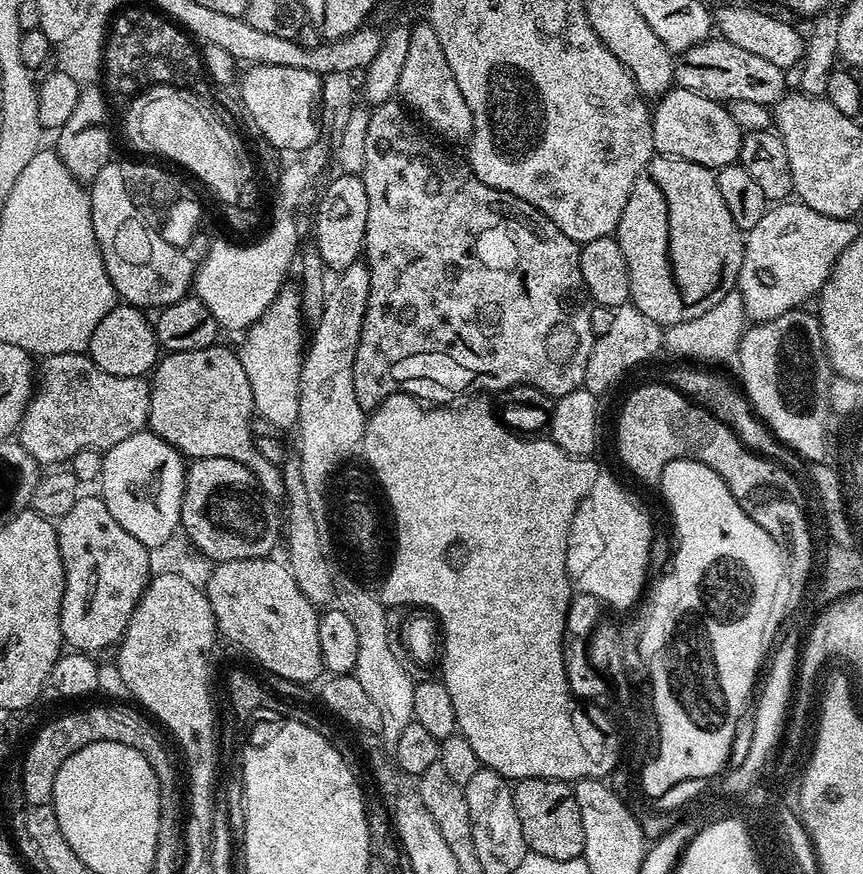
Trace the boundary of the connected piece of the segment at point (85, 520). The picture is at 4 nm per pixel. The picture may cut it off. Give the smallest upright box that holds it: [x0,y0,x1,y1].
[56,495,153,650]

